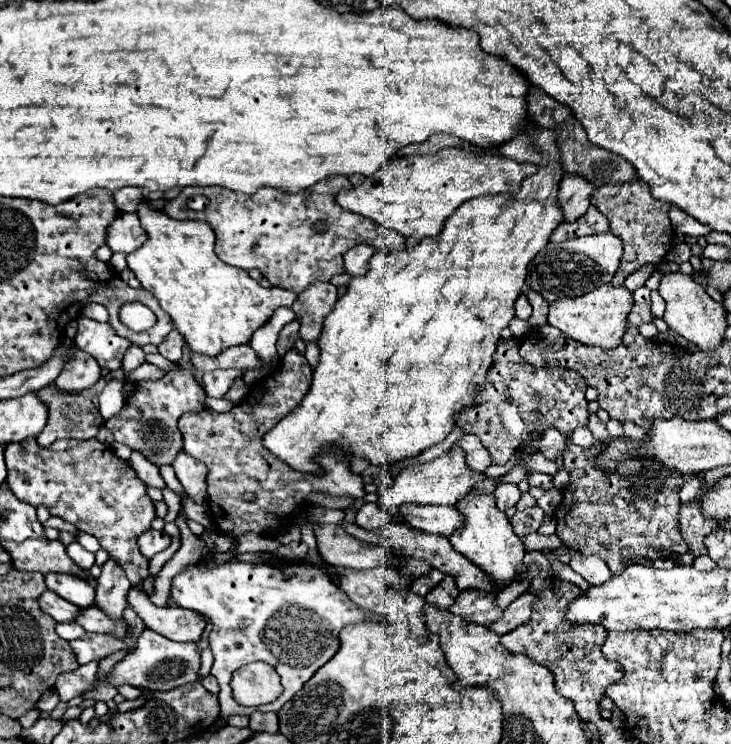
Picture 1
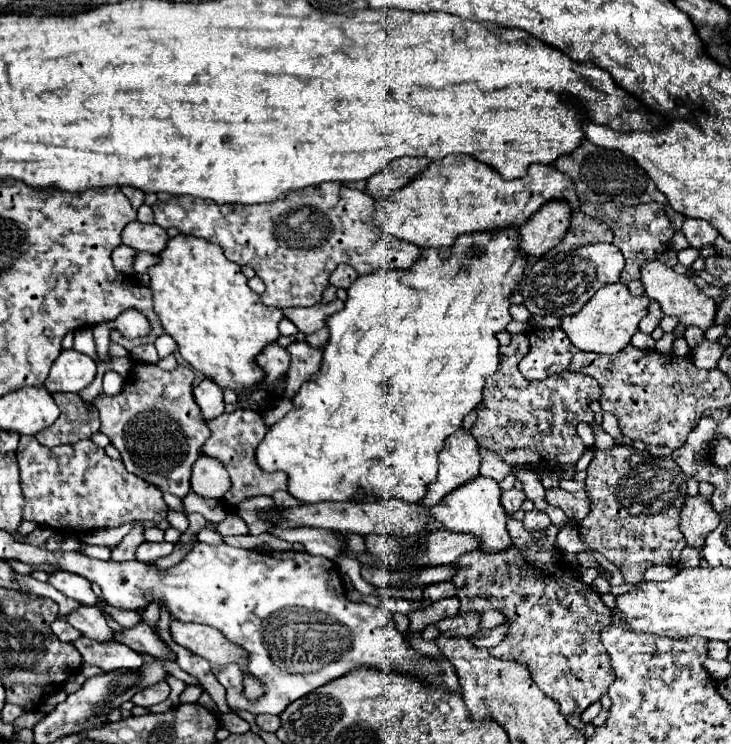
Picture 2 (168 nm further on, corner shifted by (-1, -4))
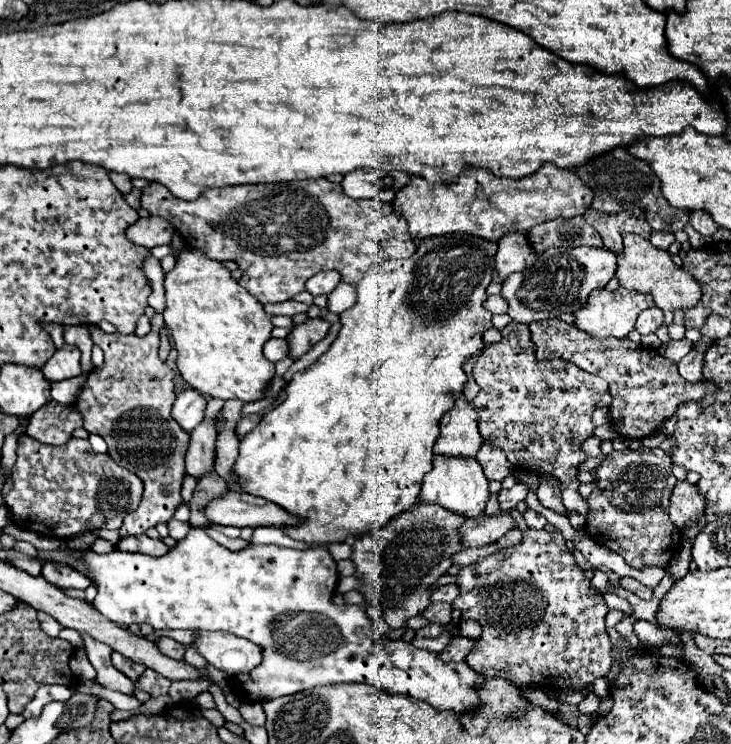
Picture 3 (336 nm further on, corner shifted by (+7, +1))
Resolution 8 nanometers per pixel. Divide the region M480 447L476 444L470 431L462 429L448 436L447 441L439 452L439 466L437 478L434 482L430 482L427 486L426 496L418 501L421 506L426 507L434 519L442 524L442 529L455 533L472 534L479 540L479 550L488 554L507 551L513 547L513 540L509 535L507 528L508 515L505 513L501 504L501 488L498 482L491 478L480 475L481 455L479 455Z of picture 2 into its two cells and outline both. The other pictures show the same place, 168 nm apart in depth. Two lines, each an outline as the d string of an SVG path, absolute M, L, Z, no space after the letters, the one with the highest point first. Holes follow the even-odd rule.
M460 429L448 436L443 449L439 452L437 478L428 484L426 496L418 503L426 509L431 509L439 505L447 494L480 476L479 452L480 447L470 431Z
M483 475L477 476L475 480L467 482L458 490L447 494L439 505L428 509L434 519L442 524L442 529L455 533L472 534L479 540L479 550L488 554L507 551L513 547L513 540L507 528L508 515L501 504L501 488L498 482Z

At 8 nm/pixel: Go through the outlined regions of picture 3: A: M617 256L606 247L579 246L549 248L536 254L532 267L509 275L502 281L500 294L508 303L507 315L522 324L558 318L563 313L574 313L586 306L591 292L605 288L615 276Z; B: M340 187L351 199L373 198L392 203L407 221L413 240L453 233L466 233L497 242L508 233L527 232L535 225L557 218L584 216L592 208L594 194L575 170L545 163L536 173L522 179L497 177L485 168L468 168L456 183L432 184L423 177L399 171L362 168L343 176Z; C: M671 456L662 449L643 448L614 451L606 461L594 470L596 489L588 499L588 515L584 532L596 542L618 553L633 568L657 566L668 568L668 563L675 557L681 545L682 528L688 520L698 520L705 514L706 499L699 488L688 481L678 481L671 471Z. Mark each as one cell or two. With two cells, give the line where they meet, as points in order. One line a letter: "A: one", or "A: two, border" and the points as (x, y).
A: one
B: two, border (411, 176), (406, 185), (394, 196), (392, 202)
C: two, border (677, 480), (670, 492), (667, 511), (670, 520), (681, 530)

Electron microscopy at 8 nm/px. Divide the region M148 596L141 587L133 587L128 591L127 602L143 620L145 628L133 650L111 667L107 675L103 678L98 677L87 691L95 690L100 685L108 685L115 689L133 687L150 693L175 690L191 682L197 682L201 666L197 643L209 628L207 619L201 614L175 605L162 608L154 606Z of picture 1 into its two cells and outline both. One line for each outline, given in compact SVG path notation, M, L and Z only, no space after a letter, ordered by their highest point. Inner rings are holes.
M133 587L127 597L127 602L143 620L145 628L151 628L168 640L182 643L198 643L203 633L207 632L209 624L201 614L175 605L154 606L148 596L141 587Z
M144 628L133 650L111 667L107 675L103 678L98 677L87 691L95 690L100 685L108 685L115 689L133 687L146 693L175 690L197 682L201 666L200 656L197 643L173 642L151 628Z

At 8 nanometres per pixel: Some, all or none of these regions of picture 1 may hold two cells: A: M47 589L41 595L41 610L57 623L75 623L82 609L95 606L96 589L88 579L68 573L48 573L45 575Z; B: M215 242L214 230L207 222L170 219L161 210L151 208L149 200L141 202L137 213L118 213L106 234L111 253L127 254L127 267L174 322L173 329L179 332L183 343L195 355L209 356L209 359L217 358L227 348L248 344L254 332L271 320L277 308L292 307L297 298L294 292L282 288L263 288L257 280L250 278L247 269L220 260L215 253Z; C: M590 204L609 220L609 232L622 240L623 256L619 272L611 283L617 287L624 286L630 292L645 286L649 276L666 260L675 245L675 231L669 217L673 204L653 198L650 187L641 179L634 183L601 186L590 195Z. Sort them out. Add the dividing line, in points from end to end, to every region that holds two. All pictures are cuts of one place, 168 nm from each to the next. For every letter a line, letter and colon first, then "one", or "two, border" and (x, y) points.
A: two, border (47, 589), (51, 589), (71, 603), (83, 608)
B: two, border (137, 213), (140, 224), (148, 238), (139, 247), (127, 254)
C: two, border (656, 267), (652, 263), (645, 263), (633, 271), (622, 282), (623, 285)

